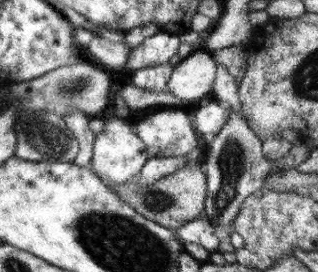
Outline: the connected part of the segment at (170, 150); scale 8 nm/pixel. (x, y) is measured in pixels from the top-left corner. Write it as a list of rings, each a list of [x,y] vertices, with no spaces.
[[[161,110],[147,118],[132,120],[135,133],[148,146],[148,155],[155,158],[178,157],[194,155],[196,150],[203,145],[204,137],[193,130],[191,118],[183,110]]]

